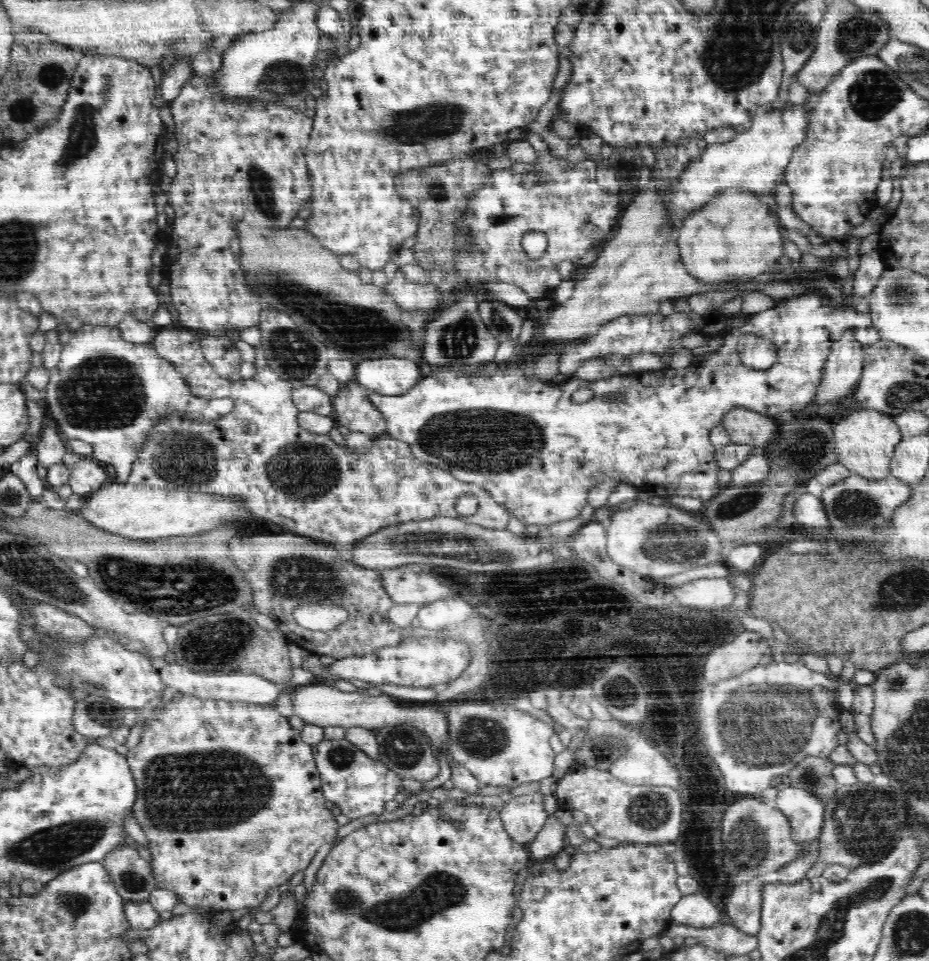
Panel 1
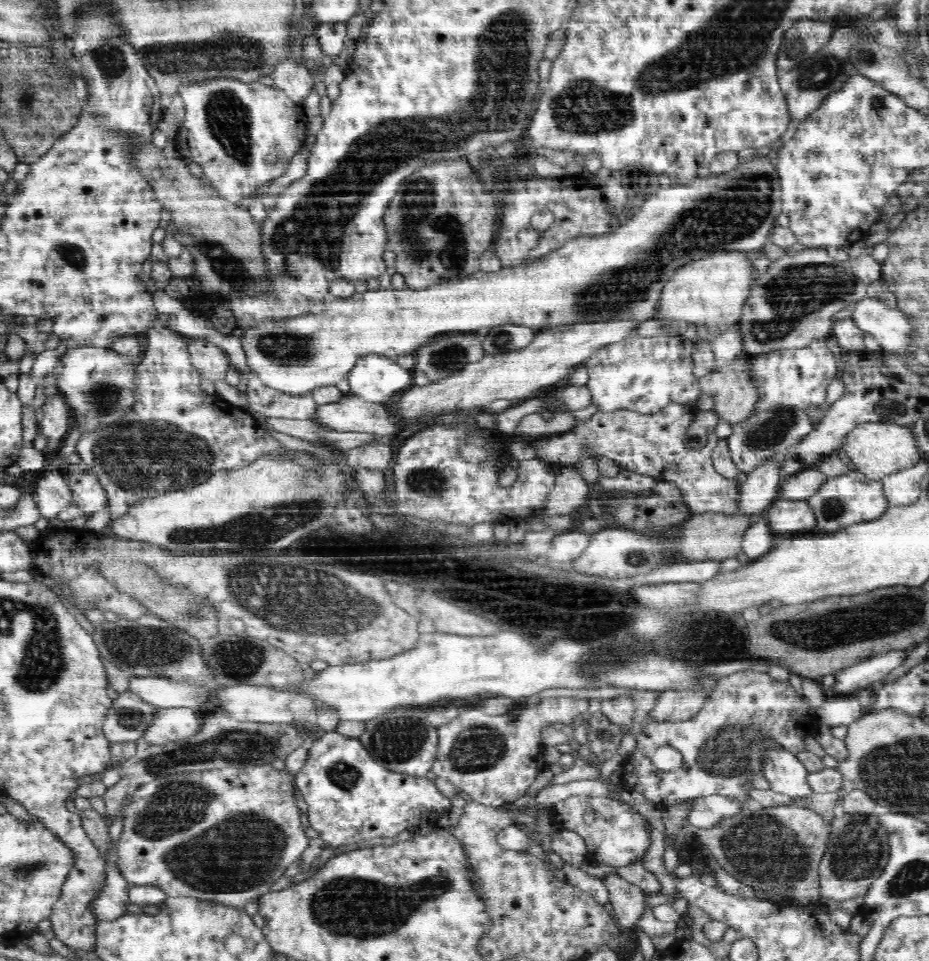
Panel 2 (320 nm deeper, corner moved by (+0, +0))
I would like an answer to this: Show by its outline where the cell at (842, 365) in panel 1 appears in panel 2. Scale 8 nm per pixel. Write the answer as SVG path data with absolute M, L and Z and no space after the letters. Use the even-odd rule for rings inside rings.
M782 458L766 460L762 466L747 473L746 480L739 486L739 514L761 519L769 506L780 497L780 467Z

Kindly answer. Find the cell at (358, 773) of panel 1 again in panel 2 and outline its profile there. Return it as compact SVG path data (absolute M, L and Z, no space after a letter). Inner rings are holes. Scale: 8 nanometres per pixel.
M332 731L311 741L308 750L308 760L295 777L295 786L302 798L303 810L308 815L310 826L318 832L326 846L339 847L378 837L395 839L400 832L414 831L421 824L436 826L440 817L449 816L453 808L451 800L443 796L426 777L396 773L381 767L378 761L368 755L359 738L344 737Z

